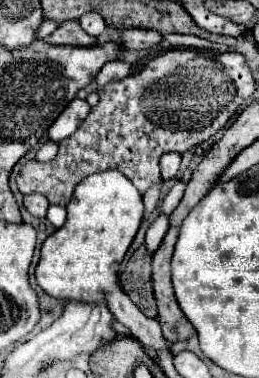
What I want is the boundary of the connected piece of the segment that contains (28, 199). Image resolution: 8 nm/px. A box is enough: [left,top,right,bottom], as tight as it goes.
[23,194,49,218]

